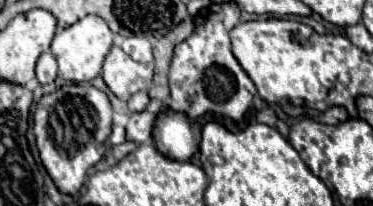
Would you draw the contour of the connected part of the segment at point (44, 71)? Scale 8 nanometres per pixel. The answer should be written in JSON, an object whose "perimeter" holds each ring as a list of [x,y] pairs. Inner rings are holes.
{"perimeter":[[[50,52],[42,54],[36,64],[36,78],[40,84],[52,84],[58,76],[58,64]]]}

